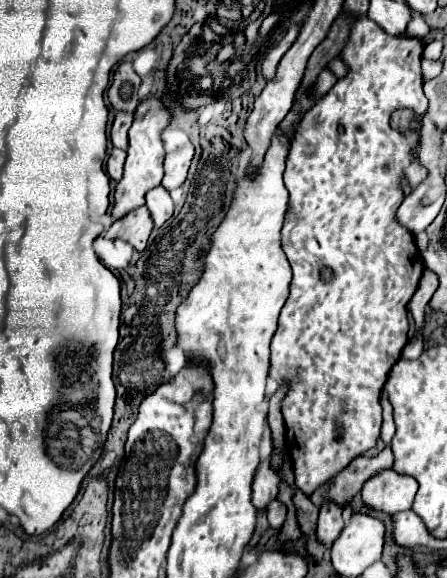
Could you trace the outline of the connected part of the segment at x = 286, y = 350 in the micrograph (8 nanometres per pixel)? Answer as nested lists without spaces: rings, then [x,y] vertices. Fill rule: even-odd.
[[[360,16],[352,28],[350,28],[350,36],[346,46],[340,52],[342,62],[348,66],[348,74],[340,80],[336,80],[336,84],[328,90],[326,96],[322,96],[300,120],[296,134],[292,138],[292,146],[288,152],[288,162],[286,162],[286,170],[284,170],[284,184],[288,190],[288,214],[284,218],[284,226],[282,226],[282,250],[288,258],[288,264],[292,268],[292,282],[290,282],[290,296],[286,300],[286,304],[280,310],[280,318],[278,318],[278,330],[272,338],[272,358],[270,358],[270,380],[272,384],[280,384],[282,380],[292,380],[292,386],[286,394],[286,398],[282,400],[282,414],[284,414],[284,424],[286,424],[286,448],[288,448],[288,456],[292,462],[292,470],[294,470],[294,480],[296,486],[304,492],[304,496],[312,494],[312,490],[316,490],[318,486],[322,486],[324,482],[332,480],[340,470],[344,470],[344,466],[348,466],[348,462],[352,462],[352,458],[368,452],[370,448],[376,446],[378,438],[380,438],[380,424],[382,424],[382,406],[380,406],[380,392],[382,386],[388,378],[390,368],[396,364],[396,360],[400,358],[402,348],[408,342],[408,310],[406,304],[410,302],[412,294],[418,288],[418,280],[422,278],[422,270],[424,270],[424,262],[420,258],[420,252],[416,250],[414,238],[412,234],[402,228],[396,220],[394,220],[394,212],[400,206],[400,202],[404,200],[404,194],[400,190],[400,178],[402,178],[402,170],[404,166],[408,166],[410,162],[410,150],[416,144],[416,136],[414,134],[400,134],[396,130],[390,128],[388,120],[392,116],[394,110],[398,108],[412,108],[416,114],[422,114],[428,108],[428,100],[422,92],[422,50],[424,50],[424,42],[412,36],[392,36],[388,32],[384,32],[374,20],[370,20],[368,16]],[[322,266],[330,266],[334,270],[334,280],[332,282],[322,282],[318,270]]]

